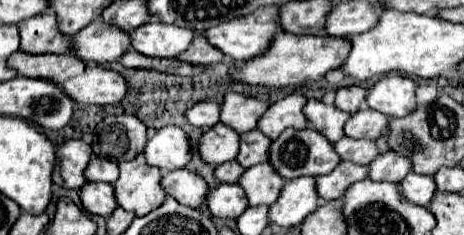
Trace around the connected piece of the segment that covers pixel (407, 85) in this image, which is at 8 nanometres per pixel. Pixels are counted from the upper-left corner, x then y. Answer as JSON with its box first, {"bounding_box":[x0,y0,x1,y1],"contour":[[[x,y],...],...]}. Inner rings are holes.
{"bounding_box":[366,73,416,117],"contour":[[[388,73],[380,81],[376,81],[374,87],[370,87],[366,95],[366,103],[370,109],[376,109],[388,117],[404,117],[416,107],[414,89],[416,83],[410,77]],[[390,111],[398,111],[398,113],[390,113]]]}

